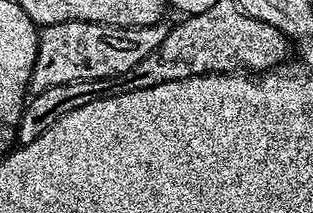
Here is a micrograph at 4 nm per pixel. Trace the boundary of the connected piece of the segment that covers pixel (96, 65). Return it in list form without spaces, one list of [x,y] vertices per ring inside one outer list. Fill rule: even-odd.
[[[84,20],[46,25],[39,34],[30,91],[37,93],[49,86],[65,86],[65,82],[85,82],[125,74],[125,70],[141,62],[149,50],[157,50],[157,46],[165,42],[167,30],[168,25],[163,22],[136,28],[118,28]]]

